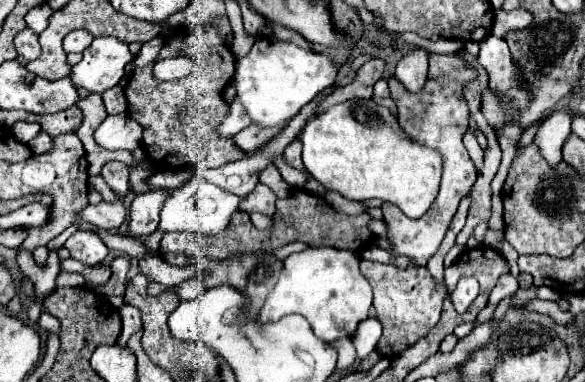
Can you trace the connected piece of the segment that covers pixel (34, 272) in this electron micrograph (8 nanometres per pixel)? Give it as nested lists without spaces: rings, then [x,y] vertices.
[[[18,247],[16,261],[18,261],[20,271],[34,283],[36,297],[46,297],[48,293],[52,293],[56,289],[56,275],[60,273],[60,259],[54,251],[48,255],[46,265],[38,267],[32,259],[32,253],[24,251],[24,247]]]

